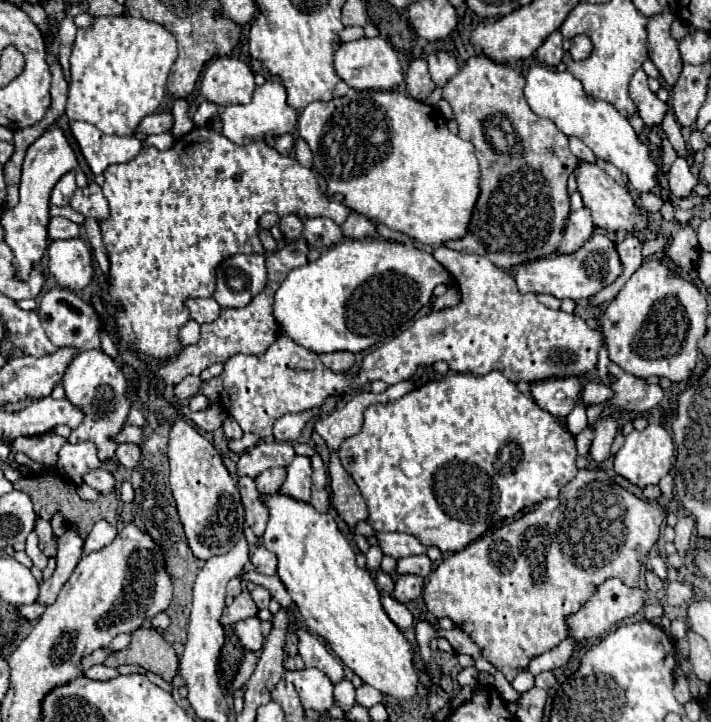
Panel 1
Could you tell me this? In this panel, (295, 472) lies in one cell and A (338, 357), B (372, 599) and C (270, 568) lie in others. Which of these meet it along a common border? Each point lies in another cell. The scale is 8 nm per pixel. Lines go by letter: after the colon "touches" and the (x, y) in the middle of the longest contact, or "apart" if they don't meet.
A: apart
B: touches (293, 498)
C: apart

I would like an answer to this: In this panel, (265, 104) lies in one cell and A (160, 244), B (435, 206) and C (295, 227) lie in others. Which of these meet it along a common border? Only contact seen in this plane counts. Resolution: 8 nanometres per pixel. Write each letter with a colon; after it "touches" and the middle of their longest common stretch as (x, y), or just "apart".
A: touches (227, 137)
B: touches (297, 122)
C: apart

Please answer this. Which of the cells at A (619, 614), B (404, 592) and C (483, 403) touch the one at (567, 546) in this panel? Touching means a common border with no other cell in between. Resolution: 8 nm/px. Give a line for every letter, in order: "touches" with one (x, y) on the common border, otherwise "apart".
A: touches (591, 595)
B: touches (422, 588)
C: touches (516, 516)

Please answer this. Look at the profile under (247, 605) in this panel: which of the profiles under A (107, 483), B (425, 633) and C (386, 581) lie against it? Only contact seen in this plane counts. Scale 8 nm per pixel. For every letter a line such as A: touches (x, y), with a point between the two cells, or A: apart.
A: apart
B: apart
C: apart

